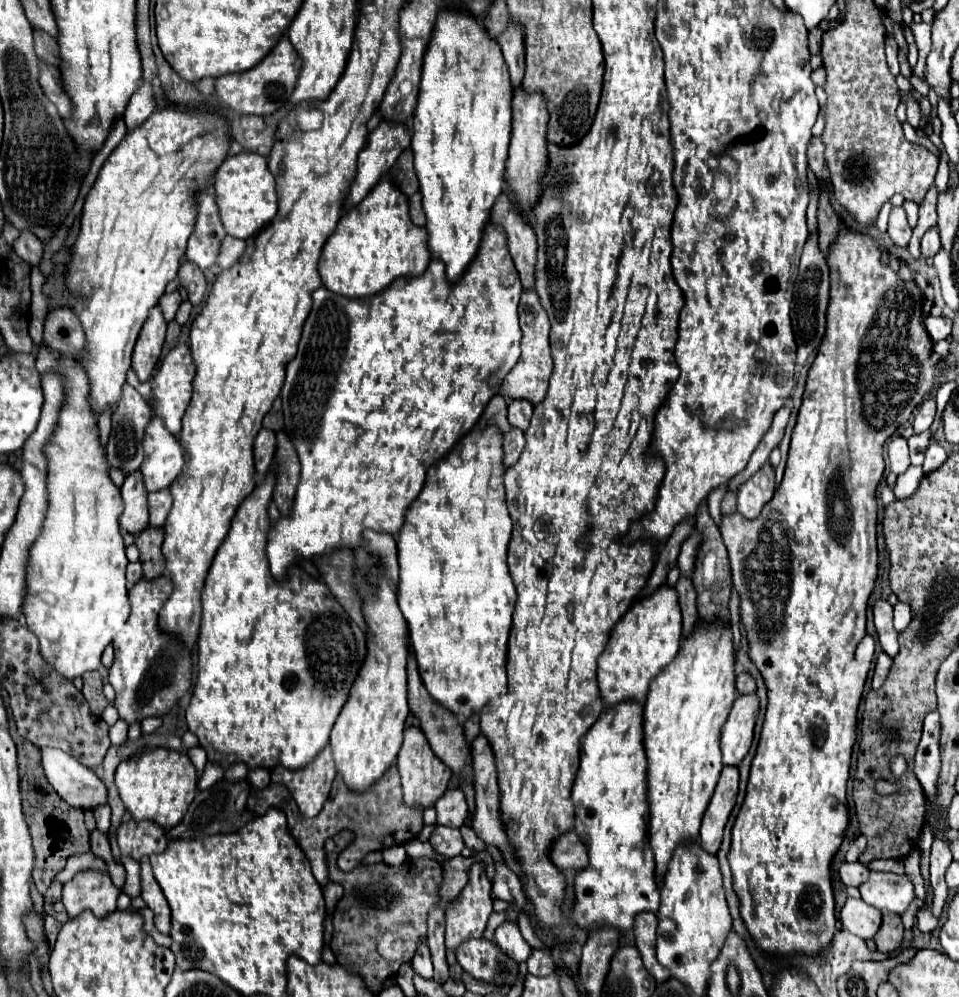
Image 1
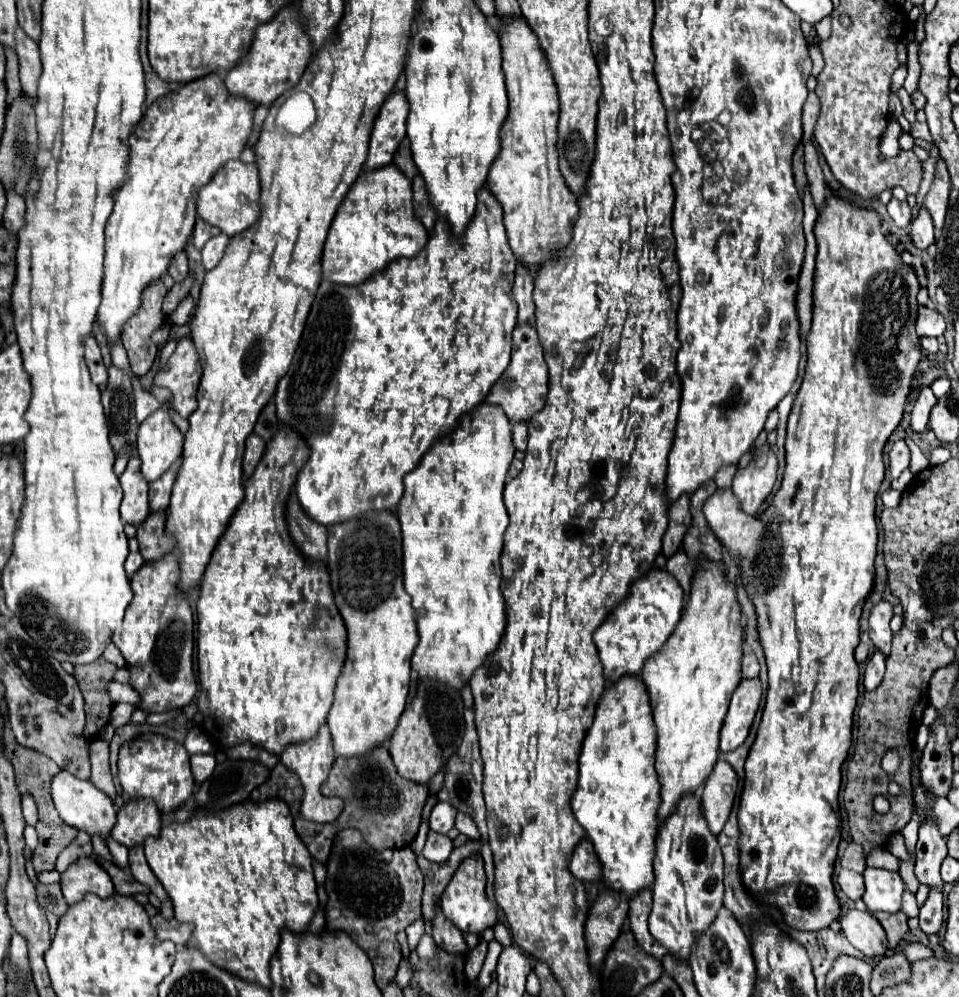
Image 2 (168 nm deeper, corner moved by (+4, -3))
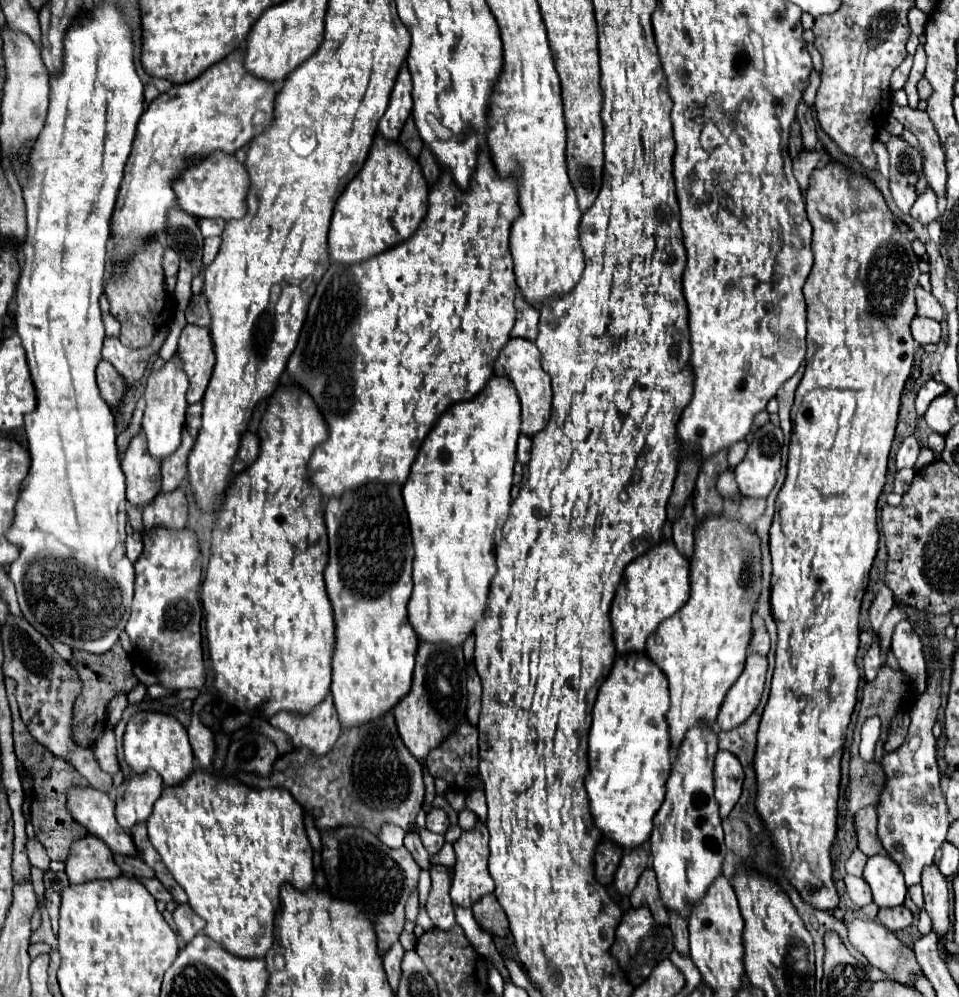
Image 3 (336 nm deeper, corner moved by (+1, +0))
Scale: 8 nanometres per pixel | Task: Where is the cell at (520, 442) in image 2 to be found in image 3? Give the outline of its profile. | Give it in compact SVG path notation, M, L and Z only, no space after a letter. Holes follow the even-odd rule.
M520 434L520 438L518 438L518 460L522 464L526 464L530 460L530 446L532 446L532 438L526 434Z

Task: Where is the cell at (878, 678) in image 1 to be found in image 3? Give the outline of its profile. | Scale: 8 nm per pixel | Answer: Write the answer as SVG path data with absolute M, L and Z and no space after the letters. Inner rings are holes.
M876 640L864 656L864 676L866 676L868 682L872 682L876 678L882 664L884 662L882 662L882 654L880 654L880 642Z

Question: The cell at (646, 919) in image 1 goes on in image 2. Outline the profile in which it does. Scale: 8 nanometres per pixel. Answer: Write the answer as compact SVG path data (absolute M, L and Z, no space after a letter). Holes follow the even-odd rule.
M643 889L637 895L629 899L629 923L635 939L639 945L653 957L663 959L667 955L667 949L655 941L647 929L647 917L651 913L651 889Z

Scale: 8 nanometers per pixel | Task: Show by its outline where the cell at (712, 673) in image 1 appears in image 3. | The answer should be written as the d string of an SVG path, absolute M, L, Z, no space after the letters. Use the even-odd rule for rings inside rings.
M708 518L696 526L696 542L694 542L694 556L690 560L690 600L682 606L676 616L668 618L668 622L660 624L660 630L648 638L646 654L648 658L666 674L668 688L670 688L670 710L666 712L666 720L670 726L670 742L672 754L678 752L684 734L690 726L704 724L714 728L716 716L720 712L722 700L732 684L744 670L746 662L746 648L752 638L750 616L754 604L760 596L760 540L752 534L746 526L736 520L724 518Z

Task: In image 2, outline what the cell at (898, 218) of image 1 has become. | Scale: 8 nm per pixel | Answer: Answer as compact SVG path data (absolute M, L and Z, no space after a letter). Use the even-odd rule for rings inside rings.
M895 197L887 203L887 211L891 215L891 219L895 221L897 227L907 227L911 223L911 217L913 217L913 211L911 207L907 205L907 201L897 201Z

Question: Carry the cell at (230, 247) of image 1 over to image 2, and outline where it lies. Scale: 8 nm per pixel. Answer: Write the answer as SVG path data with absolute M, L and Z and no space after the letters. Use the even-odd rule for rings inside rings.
M219 233L217 237L211 237L211 239L205 243L205 247L201 249L201 255L203 255L203 267L205 267L207 271L213 269L213 267L221 261L227 243L229 243L229 237L227 237L225 233Z

